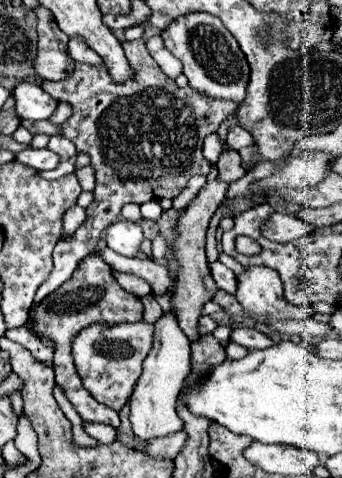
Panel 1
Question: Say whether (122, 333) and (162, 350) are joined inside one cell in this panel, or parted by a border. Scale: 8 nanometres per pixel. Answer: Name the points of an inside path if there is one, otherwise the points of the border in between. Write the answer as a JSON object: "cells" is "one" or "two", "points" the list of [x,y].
{"cells":"two","points":[[129,399],[137,381],[140,379],[144,360],[150,353],[150,350],[152,350],[155,332],[154,323]]}

